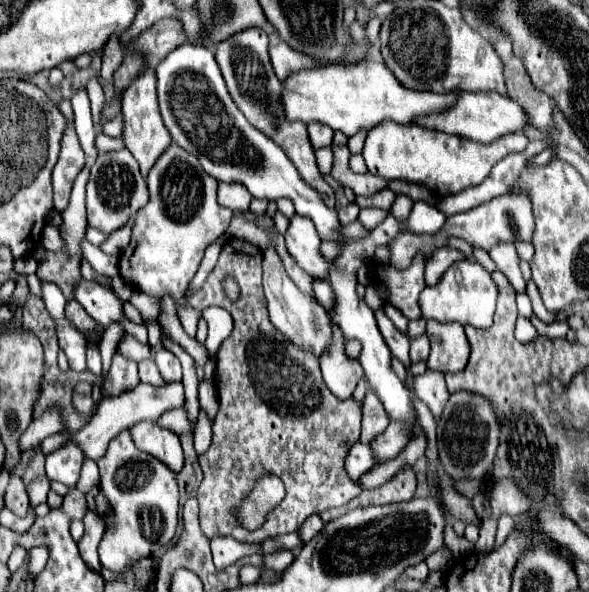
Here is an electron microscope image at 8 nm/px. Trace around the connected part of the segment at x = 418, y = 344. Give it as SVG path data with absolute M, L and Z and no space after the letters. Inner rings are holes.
M427 336L411 340L411 354L419 354L419 360L427 360L427 356L429 356L429 340L427 340Z

